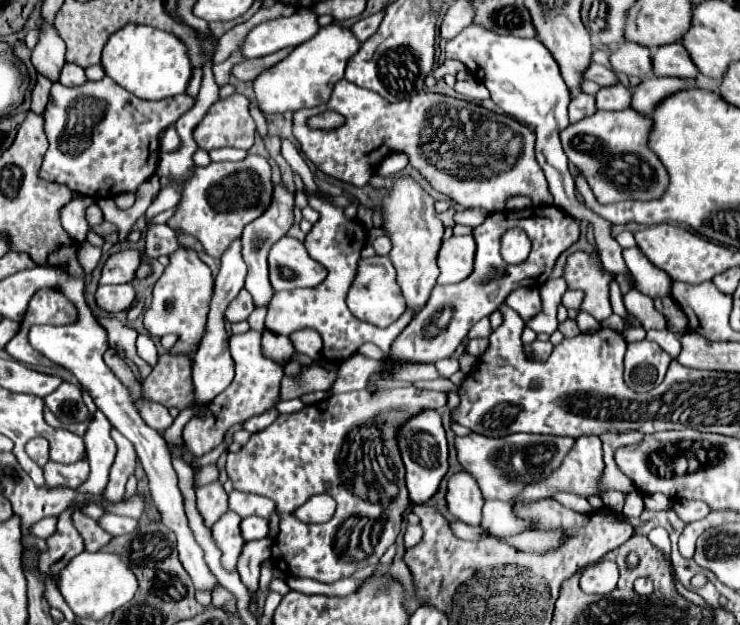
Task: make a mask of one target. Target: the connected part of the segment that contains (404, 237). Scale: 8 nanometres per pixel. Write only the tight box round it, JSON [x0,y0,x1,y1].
[383,178,443,312]

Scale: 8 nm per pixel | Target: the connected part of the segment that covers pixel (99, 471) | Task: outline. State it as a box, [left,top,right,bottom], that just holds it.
[77,412,117,494]

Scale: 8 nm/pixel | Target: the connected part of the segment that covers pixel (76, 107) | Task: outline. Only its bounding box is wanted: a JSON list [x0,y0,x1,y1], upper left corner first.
[41,76,193,198]

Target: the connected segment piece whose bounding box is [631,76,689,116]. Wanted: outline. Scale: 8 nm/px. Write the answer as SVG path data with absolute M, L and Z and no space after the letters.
M647 76L641 80L639 86L633 88L631 94L631 108L639 114L651 114L659 100L665 96L687 88L687 80L681 78L663 78L663 76Z

